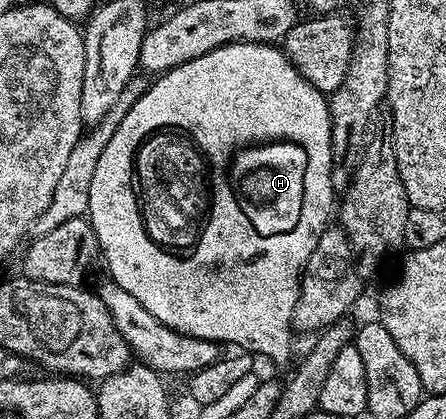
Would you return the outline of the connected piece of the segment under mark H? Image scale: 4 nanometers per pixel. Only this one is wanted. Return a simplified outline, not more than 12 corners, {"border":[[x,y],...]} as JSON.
{"border":[[282,47],[158,77],[97,158],[153,318],[292,363],[328,97]]}

